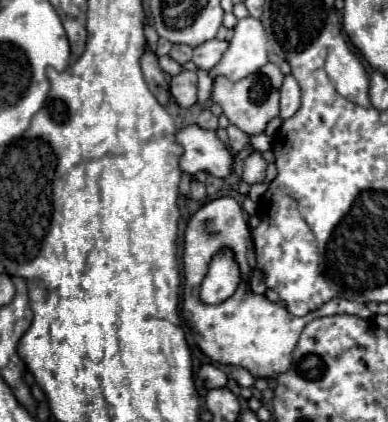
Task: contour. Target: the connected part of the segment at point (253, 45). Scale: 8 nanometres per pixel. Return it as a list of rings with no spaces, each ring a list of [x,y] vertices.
[[[249,16],[237,22],[227,52],[209,74],[243,80],[263,64],[267,64],[267,34],[261,20]]]

